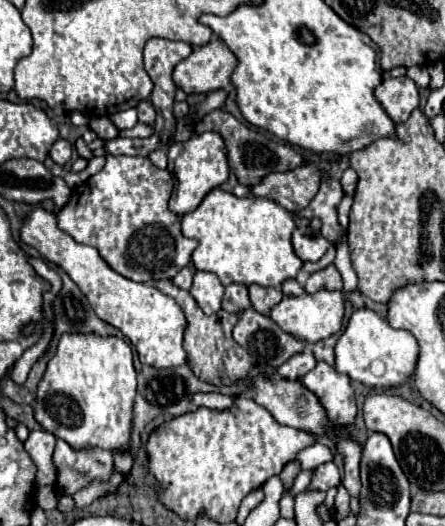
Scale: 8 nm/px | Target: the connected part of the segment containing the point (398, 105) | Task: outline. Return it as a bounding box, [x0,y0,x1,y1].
[375,77,419,123]

